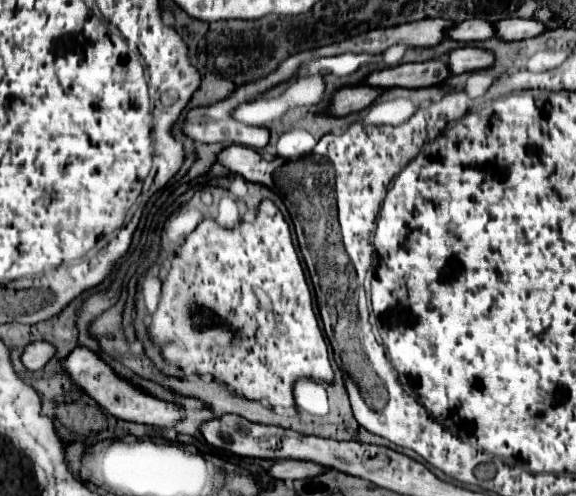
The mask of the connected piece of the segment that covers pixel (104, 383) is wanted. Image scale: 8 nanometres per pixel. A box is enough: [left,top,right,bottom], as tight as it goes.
[66,346,182,428]

